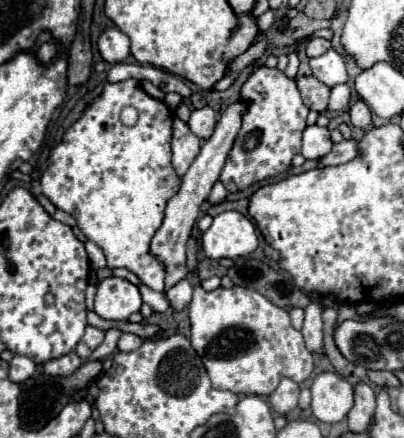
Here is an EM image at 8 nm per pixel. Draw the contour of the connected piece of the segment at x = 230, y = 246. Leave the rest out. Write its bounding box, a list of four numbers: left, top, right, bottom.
[201,211,257,259]

